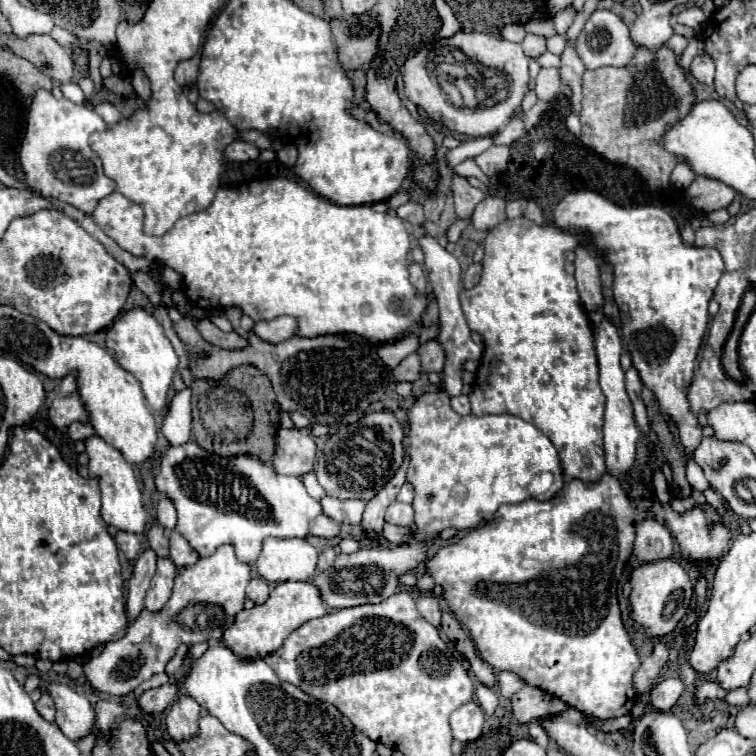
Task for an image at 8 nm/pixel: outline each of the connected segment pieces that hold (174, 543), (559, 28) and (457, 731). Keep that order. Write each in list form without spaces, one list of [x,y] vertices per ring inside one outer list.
[[[168,530],[168,540],[170,540],[170,558],[178,568],[186,568],[198,562],[198,554],[192,550],[192,546],[182,538],[176,530]]]
[[[566,8],[566,10],[558,12],[558,14],[552,18],[552,22],[554,22],[554,28],[556,28],[556,32],[558,32],[560,36],[564,36],[564,34],[566,34],[566,30],[570,28],[570,24],[572,24],[574,16],[576,16],[576,12],[574,12],[572,8]]]
[[[468,702],[450,716],[450,726],[456,740],[474,742],[482,734],[484,712],[476,702]]]

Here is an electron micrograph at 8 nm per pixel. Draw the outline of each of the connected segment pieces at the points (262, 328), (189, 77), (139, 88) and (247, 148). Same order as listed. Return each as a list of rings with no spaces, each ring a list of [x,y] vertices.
[[[280,316],[280,318],[268,320],[268,322],[258,322],[252,328],[252,332],[258,338],[262,338],[264,342],[280,344],[280,342],[288,340],[296,332],[296,320],[294,318],[288,318],[288,316]]]
[[[196,54],[194,58],[188,58],[188,60],[182,60],[176,68],[176,82],[182,84],[182,86],[190,86],[194,80],[196,80],[196,74],[198,74],[198,64],[200,64],[200,56]]]
[[[140,68],[132,70],[128,80],[130,80],[132,88],[136,90],[136,94],[138,94],[142,100],[148,100],[148,98],[150,98],[150,86],[148,86],[148,78],[146,78],[146,74],[144,74]]]
[[[236,140],[236,142],[232,142],[232,144],[226,148],[226,152],[224,152],[224,156],[226,156],[228,160],[234,160],[234,162],[256,160],[258,154],[260,154],[260,150],[258,150],[256,146],[252,146],[252,144],[244,142],[244,140]]]

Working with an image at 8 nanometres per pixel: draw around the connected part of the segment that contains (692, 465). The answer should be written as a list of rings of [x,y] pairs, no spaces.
[[[686,458],[686,480],[690,482],[690,486],[698,492],[706,492],[710,488],[702,468],[692,460],[692,458]]]

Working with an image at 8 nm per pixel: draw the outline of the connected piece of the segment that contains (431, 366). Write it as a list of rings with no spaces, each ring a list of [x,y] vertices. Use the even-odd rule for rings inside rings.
[[[426,342],[424,346],[418,348],[420,360],[422,360],[422,370],[424,372],[440,372],[446,362],[446,352],[440,342]]]

